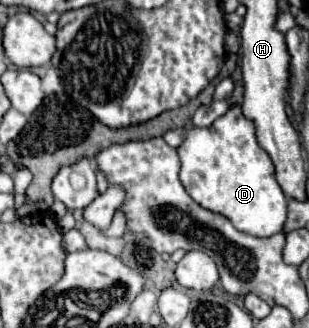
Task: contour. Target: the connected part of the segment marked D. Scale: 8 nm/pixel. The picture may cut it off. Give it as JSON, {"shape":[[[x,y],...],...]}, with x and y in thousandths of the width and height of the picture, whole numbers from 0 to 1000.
{"shape":[[[777,326],[744,332],[680,387],[602,381],[583,479],[583,552],[608,595],[693,649],[718,649],[770,704],[822,723],[874,723],[906,710],[926,680],[926,601],[893,552],[887,503],[854,454],[841,454],[822,375],[783,357]]]}

